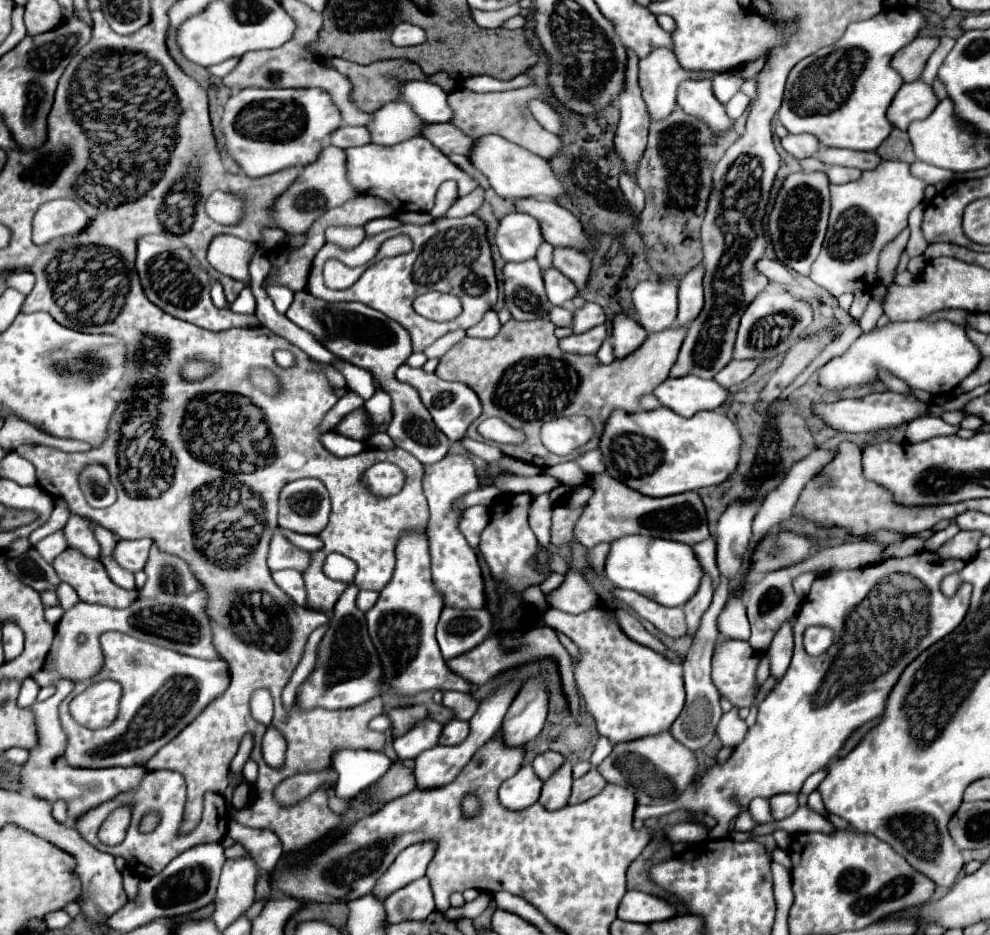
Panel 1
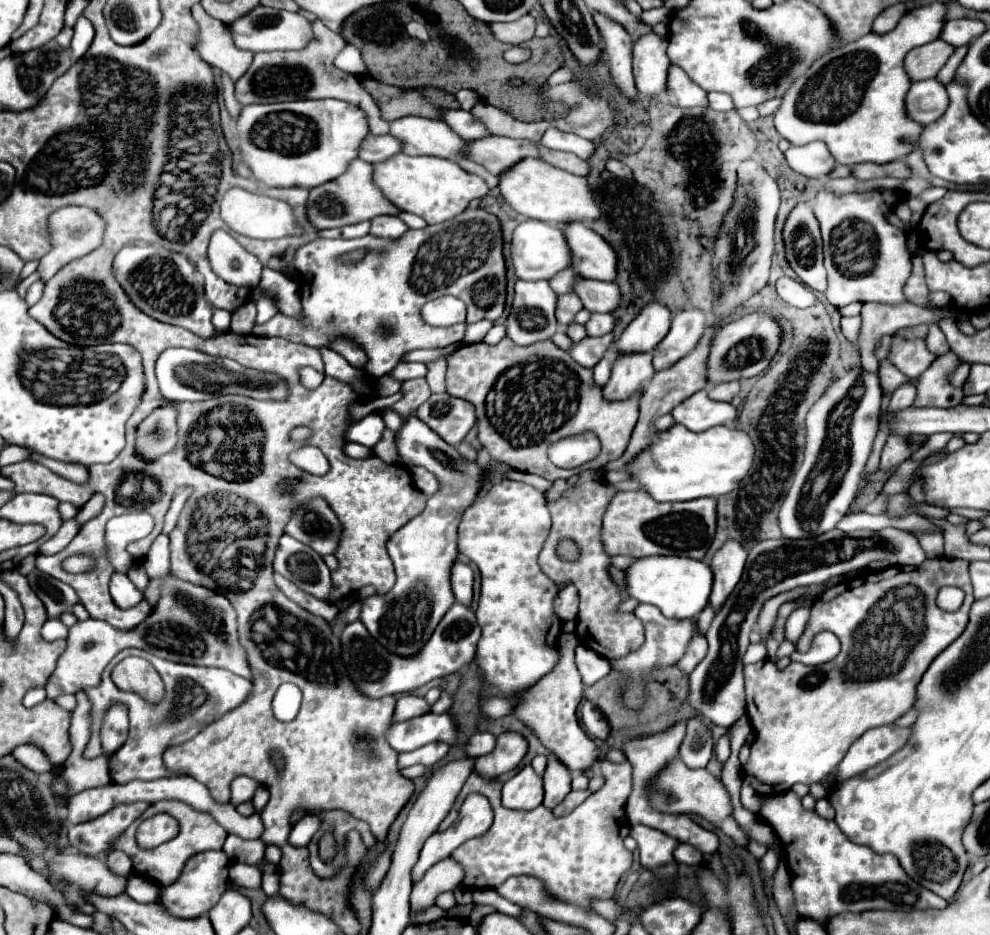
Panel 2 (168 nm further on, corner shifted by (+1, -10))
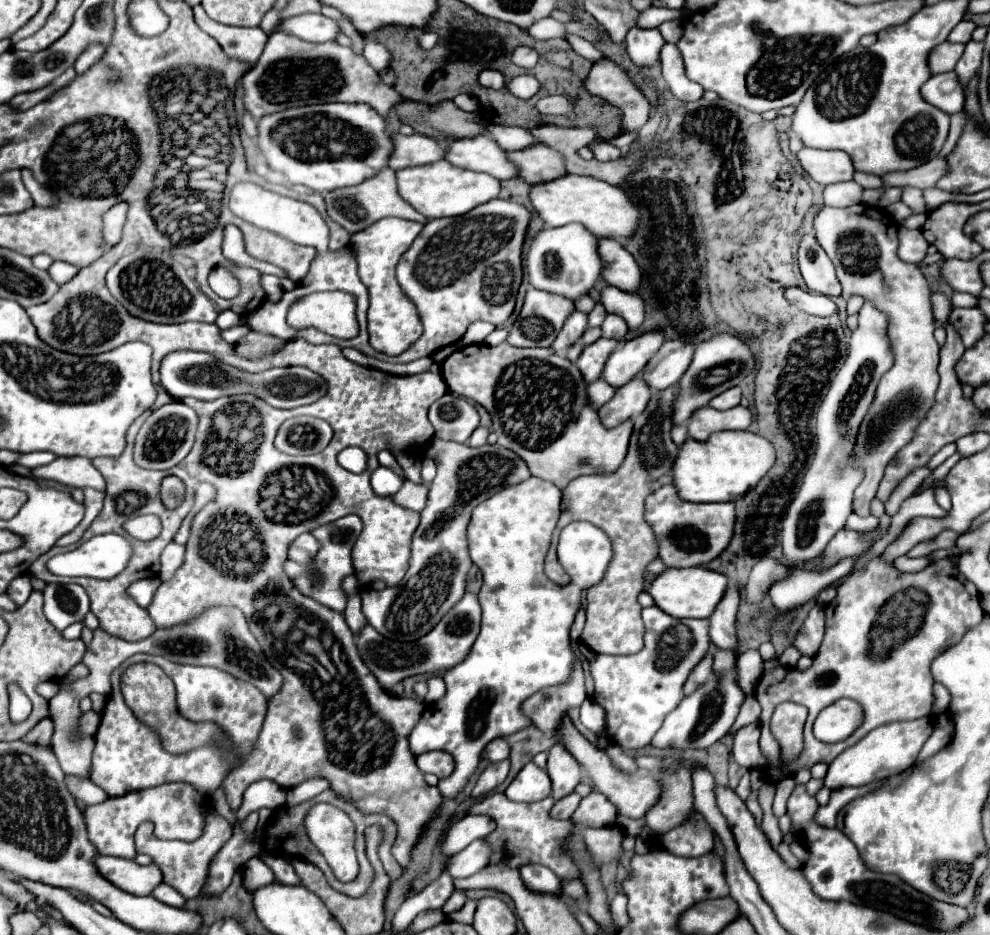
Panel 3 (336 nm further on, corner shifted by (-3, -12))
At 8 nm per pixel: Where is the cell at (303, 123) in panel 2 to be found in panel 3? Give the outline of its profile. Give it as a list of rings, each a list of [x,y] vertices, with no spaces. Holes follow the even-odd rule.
[[[316,104],[290,108],[276,112],[258,120],[258,146],[268,160],[272,170],[282,170],[288,174],[290,184],[304,184],[320,194],[332,192],[336,188],[356,186],[388,166],[388,156],[392,154],[392,134],[386,120],[368,104]]]

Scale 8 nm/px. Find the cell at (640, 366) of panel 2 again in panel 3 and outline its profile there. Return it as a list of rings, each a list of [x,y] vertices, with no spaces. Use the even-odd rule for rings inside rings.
[[[634,378],[630,384],[616,390],[614,398],[598,410],[598,416],[606,428],[614,428],[644,412],[650,396],[652,390],[644,384],[644,380]]]

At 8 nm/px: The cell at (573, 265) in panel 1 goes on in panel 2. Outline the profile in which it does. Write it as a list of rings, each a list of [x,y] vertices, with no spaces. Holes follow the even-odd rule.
[[[576,276],[574,292],[590,312],[614,312],[620,304],[620,290],[614,282],[584,280]]]

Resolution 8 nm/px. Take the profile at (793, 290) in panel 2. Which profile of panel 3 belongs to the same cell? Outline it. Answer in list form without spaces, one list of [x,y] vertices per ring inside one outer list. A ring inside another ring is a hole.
[[[788,288],[786,298],[790,300],[790,304],[794,304],[814,316],[832,316],[838,310],[836,304],[828,296],[822,296],[816,292],[810,294],[810,292],[804,292],[802,288]]]

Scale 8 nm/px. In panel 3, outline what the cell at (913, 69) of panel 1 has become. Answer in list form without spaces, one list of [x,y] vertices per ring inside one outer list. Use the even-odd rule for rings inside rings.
[[[942,42],[940,46],[936,46],[936,48],[930,52],[930,58],[928,58],[928,64],[930,64],[932,74],[940,74],[940,72],[954,70],[954,66],[956,66],[956,62],[960,60],[962,52],[964,52],[964,44]]]

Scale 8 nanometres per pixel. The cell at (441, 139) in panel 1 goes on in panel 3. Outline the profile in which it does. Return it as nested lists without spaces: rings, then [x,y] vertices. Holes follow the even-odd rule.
[[[542,144],[522,152],[508,152],[508,158],[520,168],[520,178],[528,184],[542,184],[568,174],[564,156]]]

